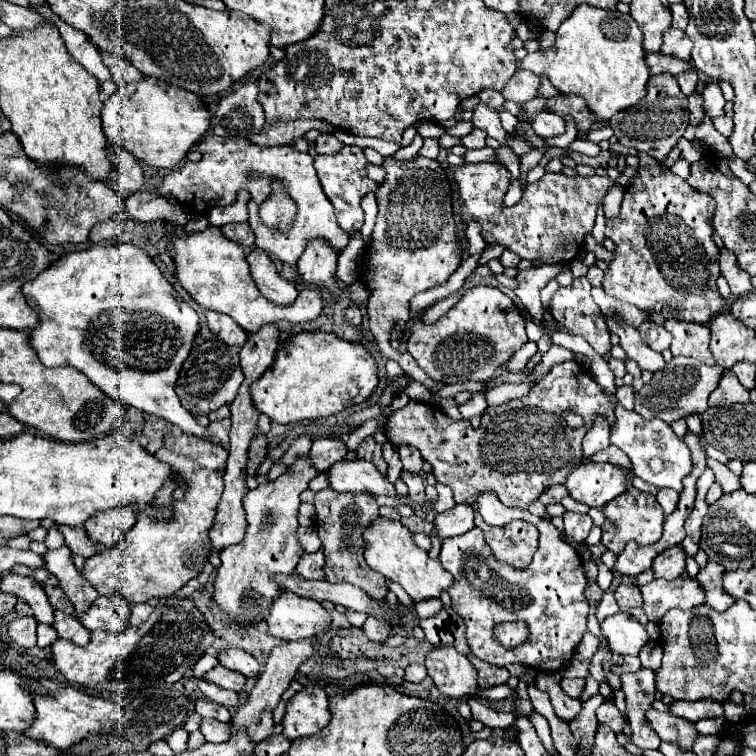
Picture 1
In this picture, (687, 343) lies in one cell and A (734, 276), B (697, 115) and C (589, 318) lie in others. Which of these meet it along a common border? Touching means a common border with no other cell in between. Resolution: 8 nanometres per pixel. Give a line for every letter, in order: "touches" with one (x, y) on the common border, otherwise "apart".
A: apart
B: apart
C: apart

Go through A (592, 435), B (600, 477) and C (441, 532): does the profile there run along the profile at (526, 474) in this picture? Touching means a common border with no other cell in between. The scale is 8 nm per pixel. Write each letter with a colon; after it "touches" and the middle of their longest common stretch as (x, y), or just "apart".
A: touches (589, 429)
B: touches (572, 470)
C: touches (465, 503)

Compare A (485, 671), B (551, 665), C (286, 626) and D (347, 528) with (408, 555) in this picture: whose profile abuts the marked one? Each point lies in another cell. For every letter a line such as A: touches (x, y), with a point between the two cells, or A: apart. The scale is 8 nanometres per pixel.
A: apart
B: touches (447, 571)
C: apart
D: touches (365, 549)

